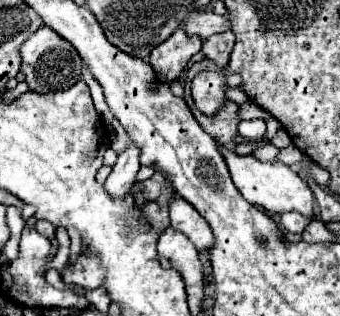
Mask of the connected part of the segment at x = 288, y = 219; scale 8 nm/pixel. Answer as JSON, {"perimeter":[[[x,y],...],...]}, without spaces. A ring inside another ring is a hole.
{"perimeter":[[[286,212],[286,214],[280,216],[280,224],[282,224],[282,228],[284,228],[286,232],[300,232],[300,234],[306,230],[306,226],[308,226],[312,220],[316,220],[316,214],[304,216],[304,214],[300,214],[300,212]]]}

